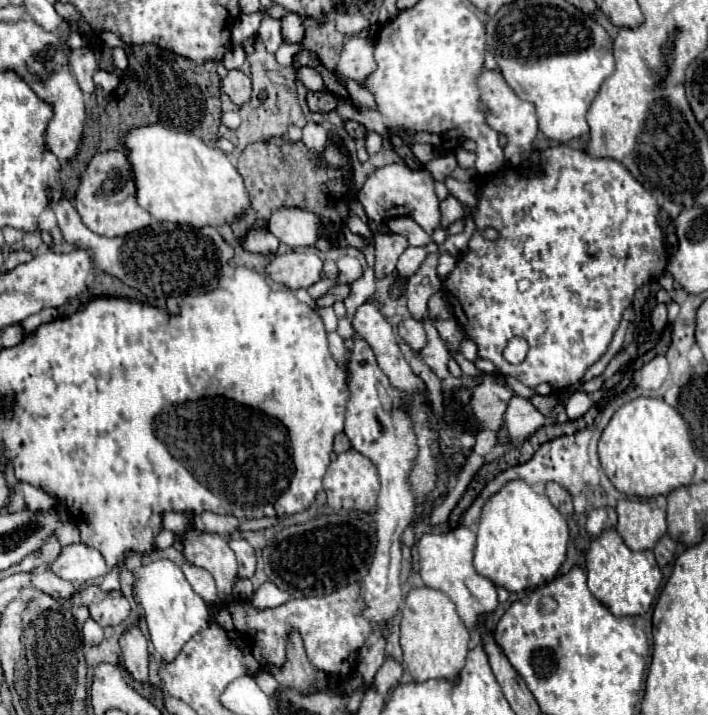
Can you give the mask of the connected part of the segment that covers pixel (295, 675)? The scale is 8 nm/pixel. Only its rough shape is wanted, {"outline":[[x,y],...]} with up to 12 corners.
{"outline":[[289,634],[285,664],[267,666],[281,686],[301,692],[327,688],[309,664],[303,638]]}

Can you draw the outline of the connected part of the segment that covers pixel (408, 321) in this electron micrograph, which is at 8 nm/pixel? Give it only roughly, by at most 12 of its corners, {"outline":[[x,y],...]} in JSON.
{"outline":[[405,318],[399,322],[399,336],[413,348],[425,344],[421,320]]}

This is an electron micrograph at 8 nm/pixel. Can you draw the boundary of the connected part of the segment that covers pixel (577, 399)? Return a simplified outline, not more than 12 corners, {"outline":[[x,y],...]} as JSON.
{"outline":[[575,392],[567,404],[569,420],[579,420],[591,408],[589,394]]}

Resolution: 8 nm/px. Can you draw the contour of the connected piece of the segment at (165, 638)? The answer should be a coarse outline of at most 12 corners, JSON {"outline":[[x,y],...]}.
{"outline":[[171,560],[133,570],[161,660],[209,626],[213,606]]}

